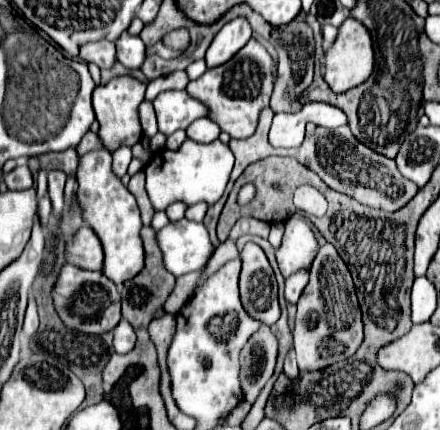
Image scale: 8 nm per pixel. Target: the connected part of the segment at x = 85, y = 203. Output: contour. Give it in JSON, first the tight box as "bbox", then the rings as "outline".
{"bbox":[76,146,144,286],"outline":[[[122,146],[122,148],[114,150],[114,154],[110,154],[106,150],[88,152],[82,156],[82,166],[78,168],[76,196],[82,204],[84,220],[94,228],[94,232],[102,240],[104,254],[106,254],[102,272],[118,286],[144,270],[144,244],[142,244],[142,236],[140,236],[140,230],[142,230],[140,208],[136,204],[136,198],[128,192],[128,188],[120,180],[120,176],[124,176],[128,170],[130,160],[132,160],[132,148]]]}

